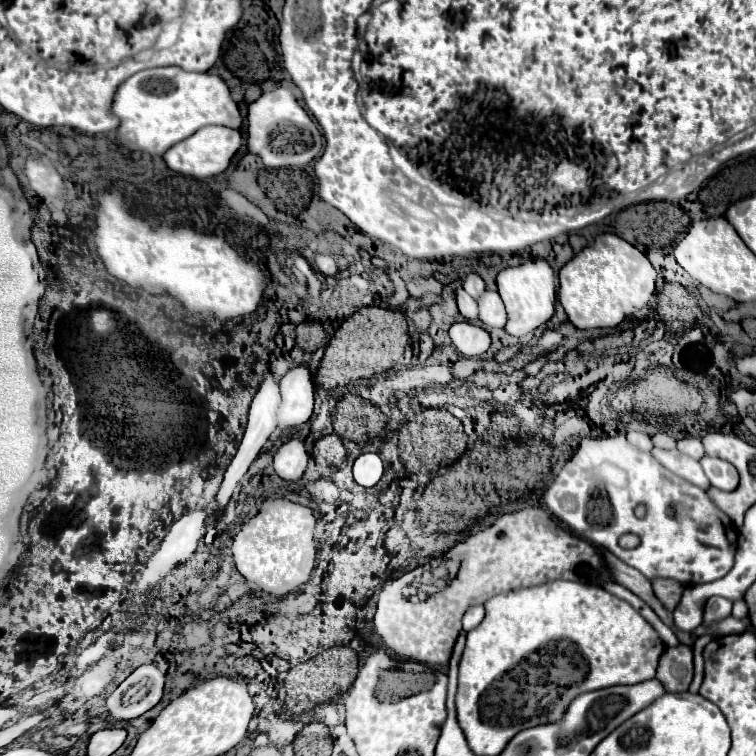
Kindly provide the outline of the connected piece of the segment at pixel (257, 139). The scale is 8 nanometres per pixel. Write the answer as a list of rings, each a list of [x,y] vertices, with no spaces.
[[[278,87],[270,93],[262,93],[254,103],[248,105],[246,127],[248,127],[246,147],[250,153],[262,159],[264,167],[270,167],[270,169],[304,167],[306,163],[320,157],[322,153],[324,137],[320,133],[320,127],[300,107],[294,95],[284,87]]]

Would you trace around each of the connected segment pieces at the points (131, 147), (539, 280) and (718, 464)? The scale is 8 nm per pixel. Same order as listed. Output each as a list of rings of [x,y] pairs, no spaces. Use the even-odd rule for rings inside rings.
[[[176,65],[144,69],[128,77],[118,85],[110,113],[120,121],[116,129],[120,145],[128,151],[144,151],[150,155],[164,155],[170,145],[206,125],[226,125],[232,129],[242,125],[238,105],[218,75],[188,73]]]
[[[538,259],[538,261],[526,261],[518,267],[508,267],[498,273],[498,293],[506,305],[508,311],[508,323],[506,331],[516,337],[524,337],[526,333],[544,327],[552,315],[556,313],[556,287],[554,287],[554,271],[552,267]]]
[[[702,457],[700,459],[702,469],[706,473],[706,477],[710,479],[710,483],[722,491],[732,491],[738,485],[738,473],[736,469],[722,459],[716,457]]]

